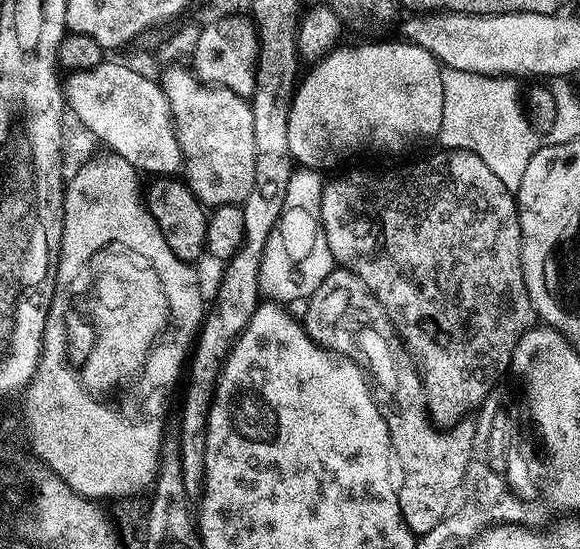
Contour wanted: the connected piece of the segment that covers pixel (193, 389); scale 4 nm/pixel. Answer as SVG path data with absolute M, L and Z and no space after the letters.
M289 65L282 73L284 76L273 76L277 74L256 75L253 94L249 98L253 110L253 140L256 143L257 155L253 162L253 190L242 202L243 217L245 218L245 234L243 241L237 251L231 255L230 260L222 265L223 277L215 288L215 301L210 301L206 309L201 327L197 332L197 341L193 346L193 353L189 360L191 373L186 373L187 393L183 396L183 412L178 413L180 420L180 452L182 481L185 482L185 490L191 498L202 497L203 483L205 482L205 438L207 437L207 419L211 409L212 398L215 397L215 383L219 372L223 369L223 363L227 361L227 355L235 340L249 326L249 318L257 310L261 302L259 290L259 275L261 274L261 258L265 254L265 242L269 242L269 234L273 234L273 226L277 226L277 218L281 218L281 206L285 206L285 190L289 190L289 178L296 170L296 163L291 158L289 150L289 110L295 97L296 87L301 79L300 65Z

